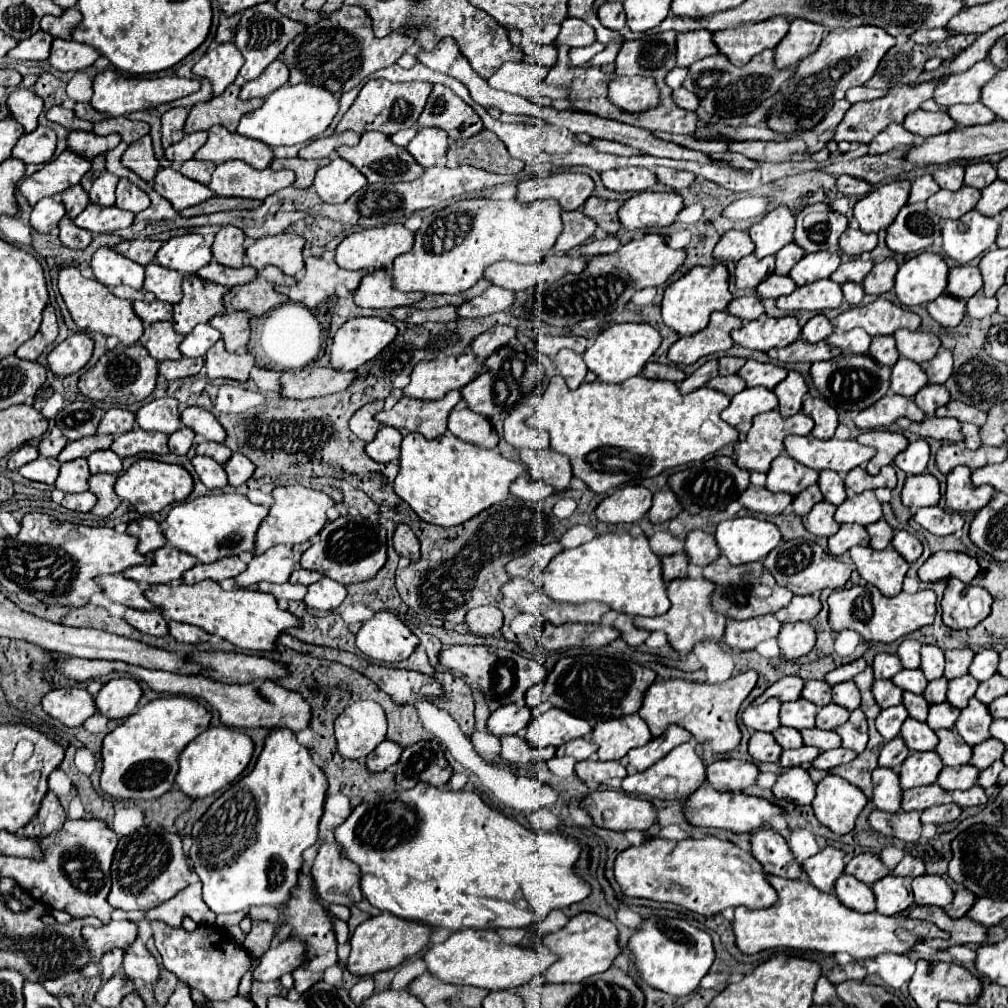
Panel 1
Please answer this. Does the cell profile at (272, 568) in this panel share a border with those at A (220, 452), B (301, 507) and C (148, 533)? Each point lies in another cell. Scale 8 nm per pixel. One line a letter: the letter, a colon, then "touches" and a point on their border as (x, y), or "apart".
A: apart
B: touches (273, 546)
C: apart

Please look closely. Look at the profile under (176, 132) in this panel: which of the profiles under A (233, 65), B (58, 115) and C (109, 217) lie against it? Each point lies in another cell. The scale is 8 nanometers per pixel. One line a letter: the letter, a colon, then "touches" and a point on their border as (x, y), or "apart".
A: apart
B: apart
C: apart

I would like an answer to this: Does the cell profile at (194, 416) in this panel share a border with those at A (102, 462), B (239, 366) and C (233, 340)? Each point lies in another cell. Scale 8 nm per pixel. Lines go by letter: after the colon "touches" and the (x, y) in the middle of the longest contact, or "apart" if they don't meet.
A: apart
B: apart
C: apart

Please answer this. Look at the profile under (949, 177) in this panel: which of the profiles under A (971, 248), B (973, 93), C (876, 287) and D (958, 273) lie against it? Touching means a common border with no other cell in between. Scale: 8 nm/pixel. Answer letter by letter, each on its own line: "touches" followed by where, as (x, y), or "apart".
A: apart
B: apart
C: apart
D: apart

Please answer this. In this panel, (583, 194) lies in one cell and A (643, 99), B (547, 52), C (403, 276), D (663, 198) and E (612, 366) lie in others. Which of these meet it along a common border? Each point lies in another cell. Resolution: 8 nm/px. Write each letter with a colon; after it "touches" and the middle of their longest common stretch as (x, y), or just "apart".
A: apart
B: apart
C: touches (539, 200)
D: apart
E: apart

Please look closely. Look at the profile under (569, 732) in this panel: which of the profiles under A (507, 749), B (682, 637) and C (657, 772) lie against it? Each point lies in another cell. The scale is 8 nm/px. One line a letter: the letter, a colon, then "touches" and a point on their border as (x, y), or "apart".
A: touches (535, 746)
B: apart
C: apart

